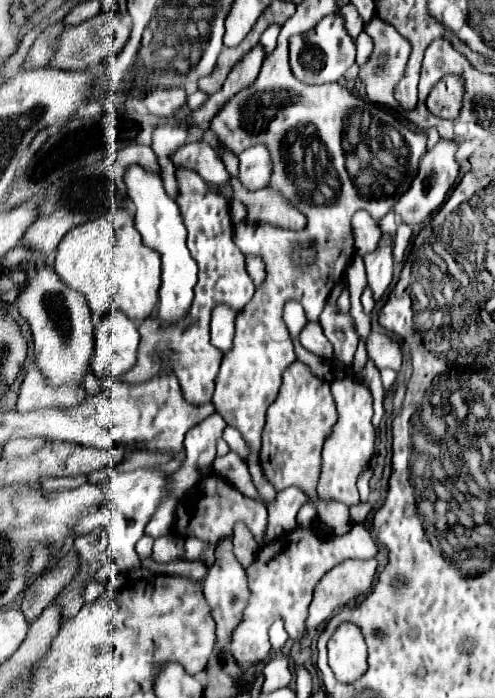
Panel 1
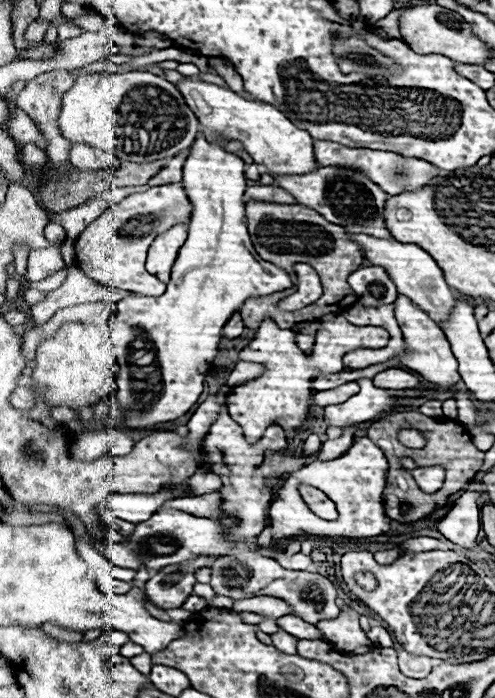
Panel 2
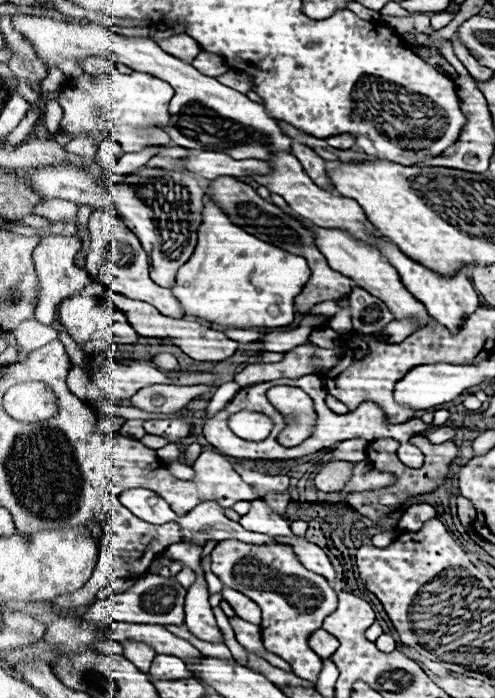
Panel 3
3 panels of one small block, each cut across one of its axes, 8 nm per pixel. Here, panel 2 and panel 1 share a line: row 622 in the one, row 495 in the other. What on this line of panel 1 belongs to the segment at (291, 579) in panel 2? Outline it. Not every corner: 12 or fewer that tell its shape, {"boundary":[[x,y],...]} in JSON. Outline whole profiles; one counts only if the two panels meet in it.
{"boundary":[[284,372],[262,432],[270,482],[298,486],[336,536],[348,508],[320,502],[322,444],[336,424],[330,384]]}

